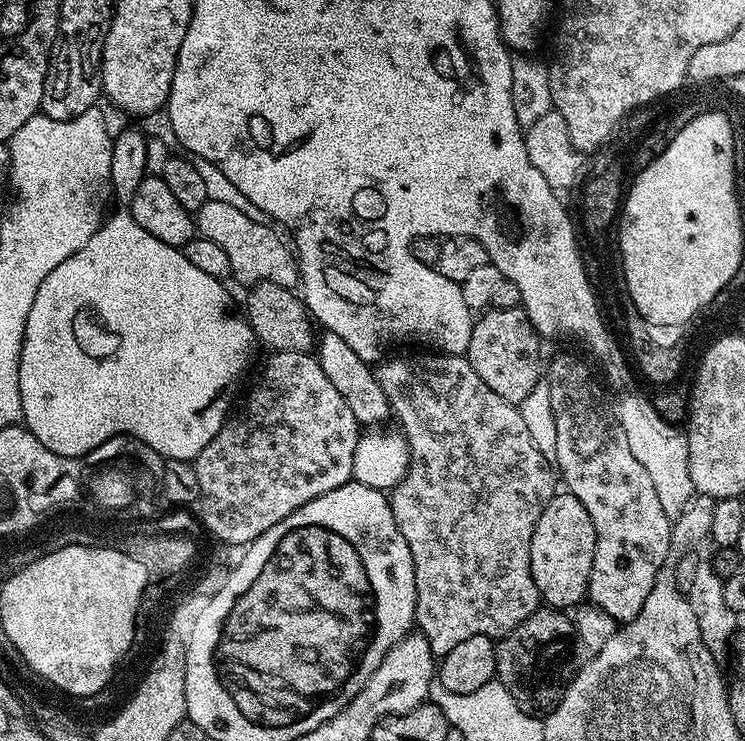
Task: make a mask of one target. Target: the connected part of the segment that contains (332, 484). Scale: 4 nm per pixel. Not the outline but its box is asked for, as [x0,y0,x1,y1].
[194,352,362,544]

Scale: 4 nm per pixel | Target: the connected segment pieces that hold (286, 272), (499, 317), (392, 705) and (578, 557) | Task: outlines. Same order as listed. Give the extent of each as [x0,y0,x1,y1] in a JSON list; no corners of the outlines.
[[194,200,300,289],[467,307,542,406],[336,630,438,720],[530,490,594,610]]

